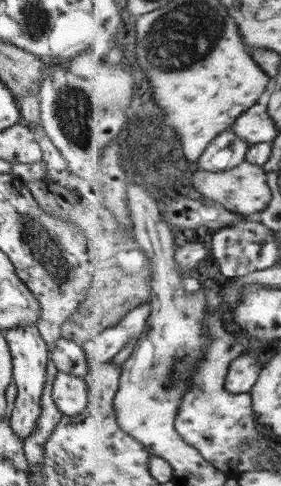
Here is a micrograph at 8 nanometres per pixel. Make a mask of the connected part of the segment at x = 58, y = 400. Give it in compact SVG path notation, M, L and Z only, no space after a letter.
M57 371L51 381L50 398L63 416L75 416L86 406L86 384L80 376Z

